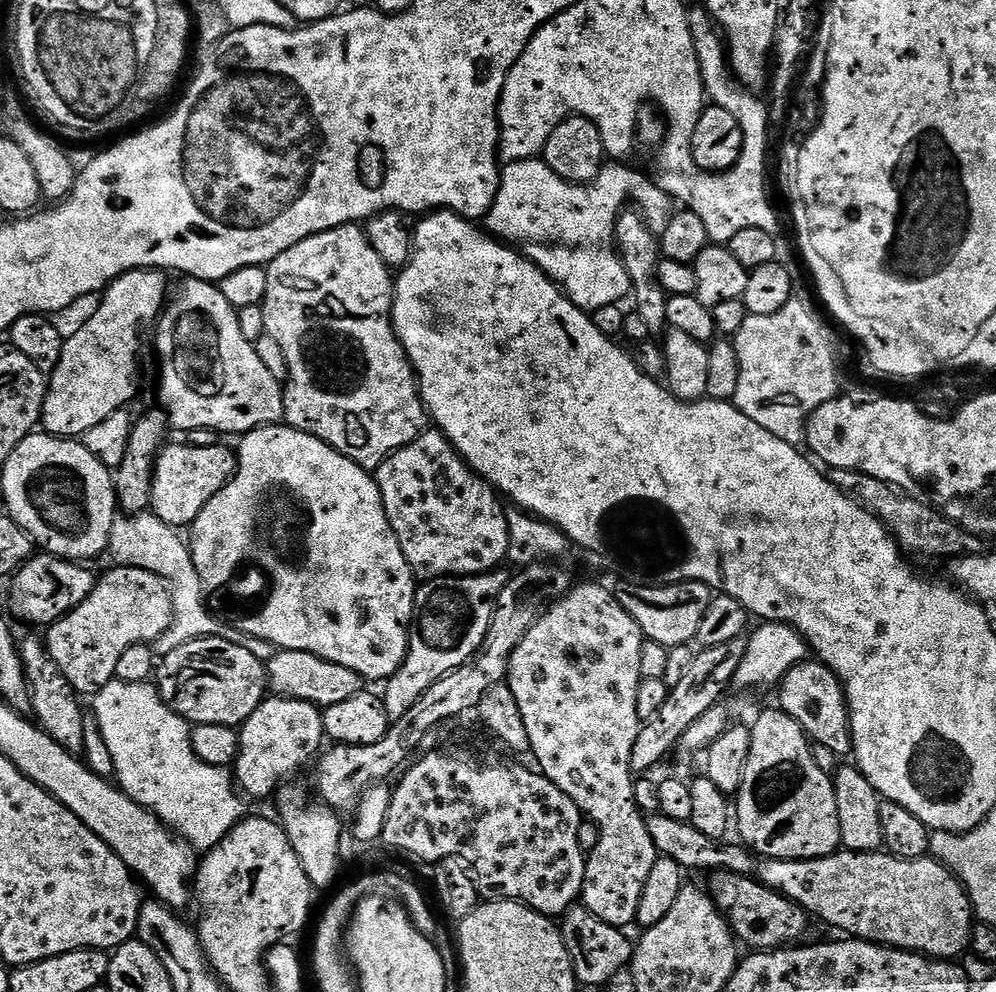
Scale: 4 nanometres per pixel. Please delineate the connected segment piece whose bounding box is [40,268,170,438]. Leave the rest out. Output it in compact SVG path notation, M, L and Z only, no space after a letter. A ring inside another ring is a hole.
M147 268L122 274L104 289L96 313L73 336L69 335L65 339L62 358L50 373L44 409L40 416L40 424L47 435L82 438L86 430L98 426L98 422L110 418L110 414L123 412L129 407L128 403L135 398L140 388L140 323L143 320L159 321L170 296L168 280L164 276L167 275L163 271Z

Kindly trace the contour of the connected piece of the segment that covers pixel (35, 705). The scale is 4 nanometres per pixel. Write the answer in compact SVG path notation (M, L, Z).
M30 636L19 643L20 657L23 658L24 673L31 690L32 712L44 732L54 738L63 749L72 755L81 755L84 750L85 709L82 710L78 693L75 692L65 675L58 670L57 663L50 658L45 643Z

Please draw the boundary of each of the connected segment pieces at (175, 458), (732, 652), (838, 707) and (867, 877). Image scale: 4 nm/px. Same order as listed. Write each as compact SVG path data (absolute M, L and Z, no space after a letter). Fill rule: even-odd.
M187 442L169 443L160 449L152 476L151 511L164 524L177 530L187 529L198 518L200 511L224 489L236 472L236 453L223 443L196 448Z
M739 636L734 638L734 642L726 642L722 646L705 648L695 653L693 665L683 675L682 682L669 691L666 702L662 702L658 714L641 723L638 739L634 742L634 751L630 754L633 773L640 774L658 767L672 751L677 751L682 734L690 730L692 723L702 718L702 714L706 714L710 706L725 699L724 691L733 687L732 679L738 665L742 663L742 658L746 658L747 645L747 639Z
M809 658L796 664L779 681L779 711L785 712L815 743L828 746L837 758L847 757L852 751L852 734L848 731L848 699L844 697L844 687L840 679L820 663Z
M663 814L647 817L650 838L657 853L666 858L674 858L678 866L685 870L693 868L696 872L707 873L709 870L733 872L739 876L749 876L770 890L782 894L788 900L800 905L809 917L825 920L840 934L857 940L867 940L869 944L883 944L886 948L903 948L905 952L918 952L921 956L935 958L945 962L955 961L955 956L963 957L972 943L974 915L967 890L959 878L936 859L923 856L917 860L904 860L884 850L874 852L850 852L837 850L830 856L810 858L809 860L779 860L757 853L741 846L739 843L728 844L714 838L706 838L686 820L670 818Z

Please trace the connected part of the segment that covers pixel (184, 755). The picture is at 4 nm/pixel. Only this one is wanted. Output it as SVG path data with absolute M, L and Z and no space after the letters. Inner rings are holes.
M111 680L91 697L90 704L91 715L96 717L102 738L110 750L120 791L168 825L193 852L203 854L210 851L218 842L222 842L222 838L226 838L226 834L235 824L245 819L246 800L234 783L233 773L227 767L208 765L195 753L192 745L193 729L188 721L160 696L155 683Z

